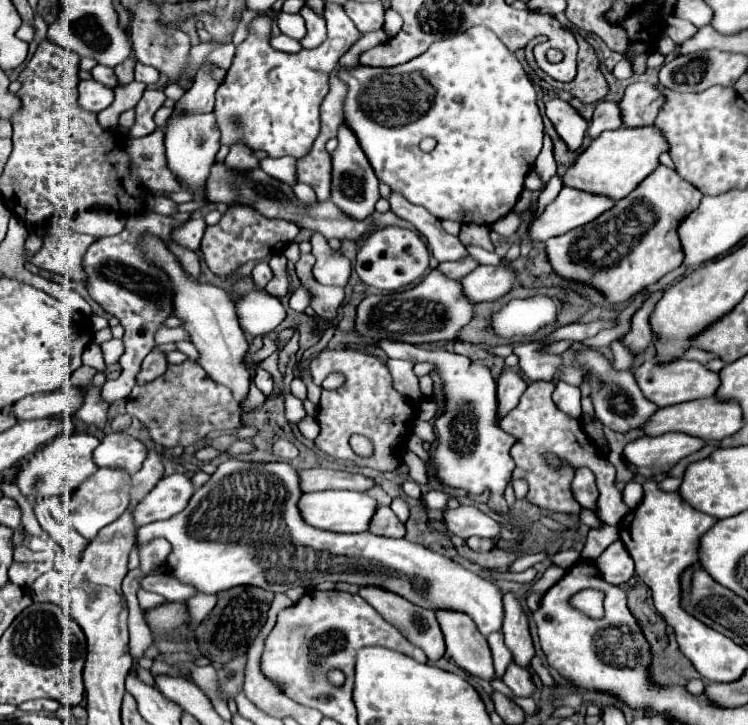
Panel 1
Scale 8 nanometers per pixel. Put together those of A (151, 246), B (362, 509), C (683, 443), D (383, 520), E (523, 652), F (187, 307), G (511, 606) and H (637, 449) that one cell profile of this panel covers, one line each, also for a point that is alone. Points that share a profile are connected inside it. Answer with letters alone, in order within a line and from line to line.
A F
B
C H
D
E G

